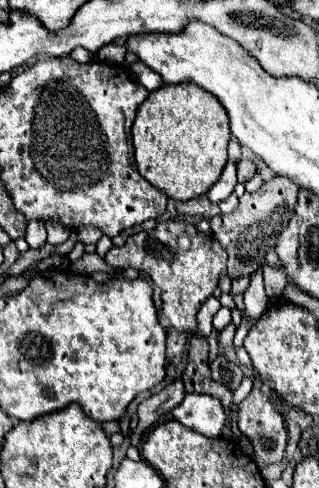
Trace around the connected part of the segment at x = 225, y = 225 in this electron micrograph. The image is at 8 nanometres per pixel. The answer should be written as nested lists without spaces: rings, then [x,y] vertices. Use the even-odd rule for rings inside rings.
[[[275,176],[273,180],[265,182],[257,192],[253,192],[253,194],[245,192],[239,198],[239,206],[235,212],[217,214],[209,220],[211,228],[213,228],[213,236],[219,238],[221,246],[229,254],[227,272],[231,274],[231,278],[243,276],[243,274],[259,268],[257,264],[261,264],[265,260],[265,254],[269,250],[267,246],[275,246],[275,240],[283,232],[283,228],[289,224],[295,204],[297,204],[297,192],[299,190],[291,180],[287,180],[283,176]]]

